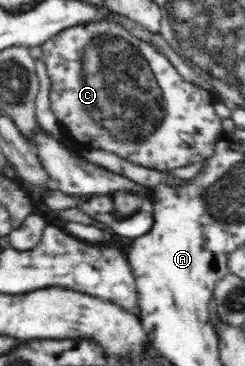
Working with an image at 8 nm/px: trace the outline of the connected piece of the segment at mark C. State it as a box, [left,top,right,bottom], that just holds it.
[41,20,224,172]

